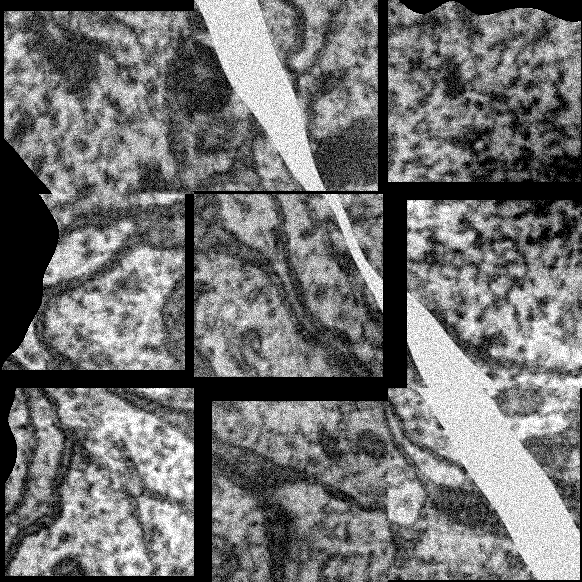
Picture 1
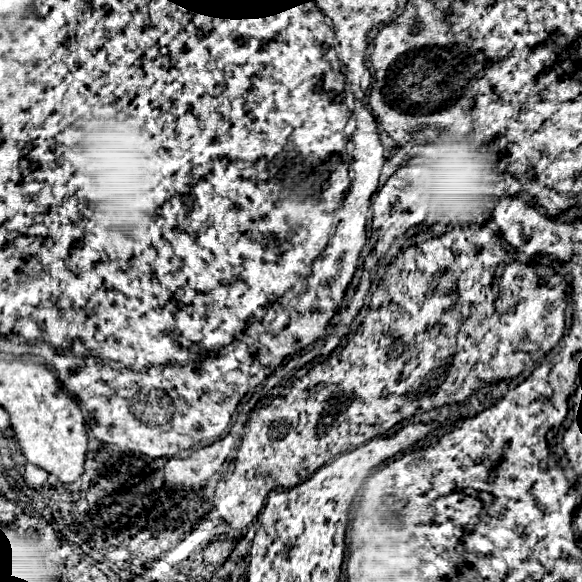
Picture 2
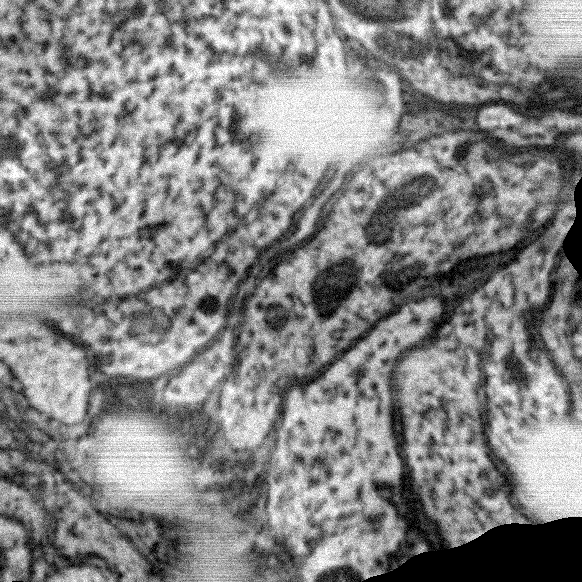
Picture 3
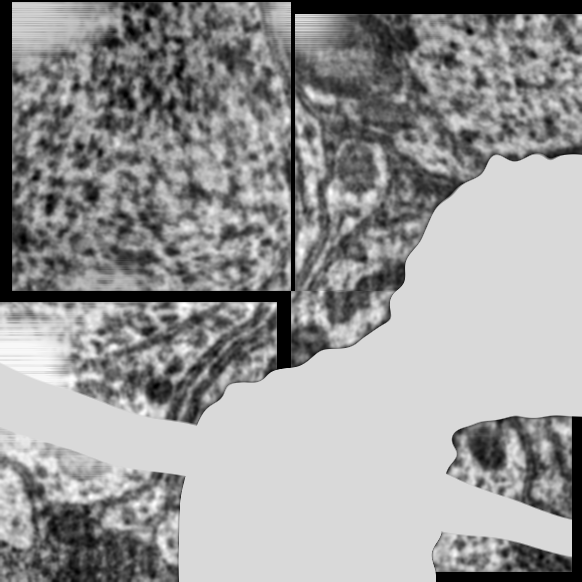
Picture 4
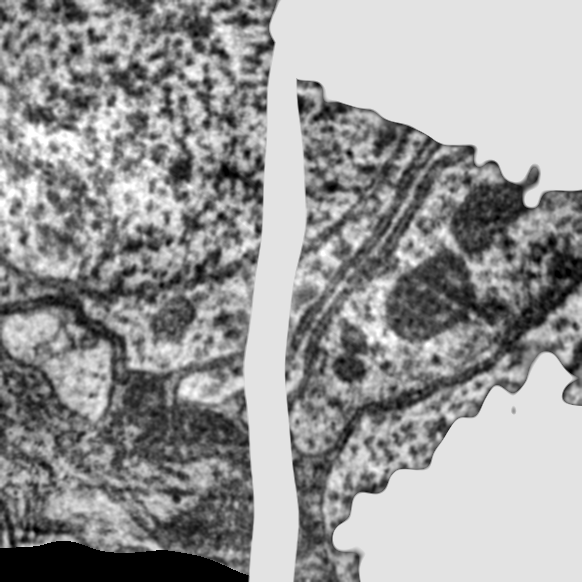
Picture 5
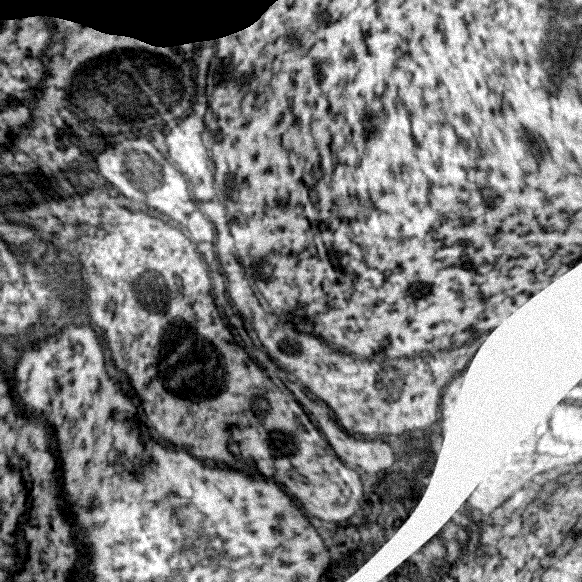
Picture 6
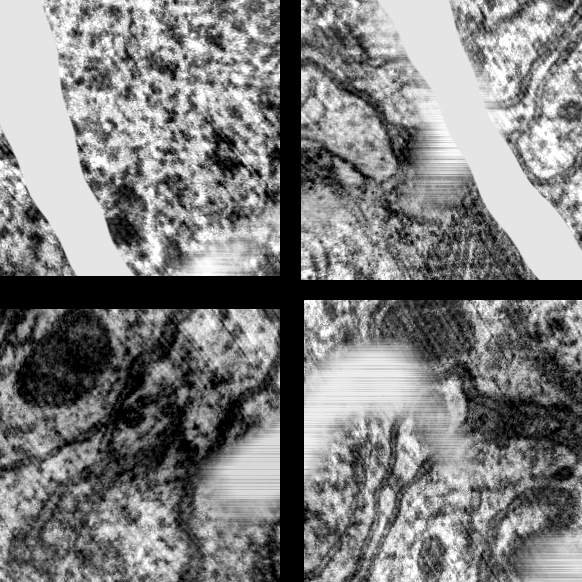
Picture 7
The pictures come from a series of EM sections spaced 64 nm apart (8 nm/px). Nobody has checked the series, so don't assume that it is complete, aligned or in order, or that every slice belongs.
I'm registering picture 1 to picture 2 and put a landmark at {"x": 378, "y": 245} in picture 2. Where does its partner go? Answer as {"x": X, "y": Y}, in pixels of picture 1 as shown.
{"x": 272, "y": 238}

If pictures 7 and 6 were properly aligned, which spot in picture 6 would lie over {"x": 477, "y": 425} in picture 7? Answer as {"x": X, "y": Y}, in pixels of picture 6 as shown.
{"x": 86, "y": 174}

